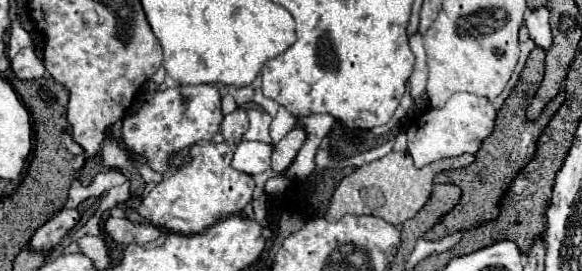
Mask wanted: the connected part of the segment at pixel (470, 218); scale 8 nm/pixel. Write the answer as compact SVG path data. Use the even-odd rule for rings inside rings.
M534 48L530 52L530 56L526 60L526 66L524 66L524 70L520 74L520 80L518 80L514 92L510 94L510 98L504 102L502 110L498 112L496 128L482 142L482 146L480 146L480 150L476 154L476 160L466 168L440 172L434 178L434 182L460 186L462 188L462 200L458 202L458 206L450 214L446 214L440 220L440 224L436 224L430 232L424 234L426 240L440 240L440 238L444 238L448 234L454 234L454 232L460 232L460 230L478 228L480 224L498 218L498 214L500 214L500 206L498 206L500 198L506 194L506 190L510 188L510 184L516 178L516 174L534 158L536 142L538 142L540 134L542 134L543 129L566 100L565 92L561 91L547 104L537 121L533 122L526 118L528 102L534 98L534 94L536 94L536 90L538 90L538 86L540 86L540 82L544 78L544 58L546 58L546 52L542 48Z

